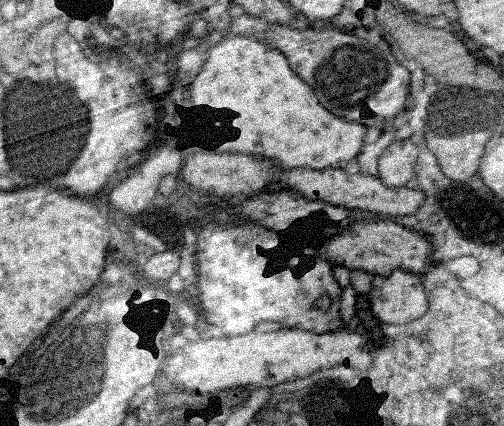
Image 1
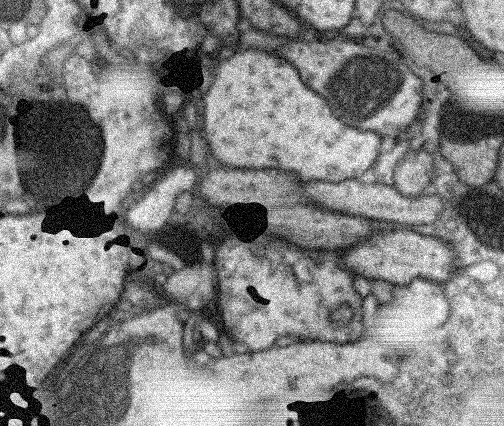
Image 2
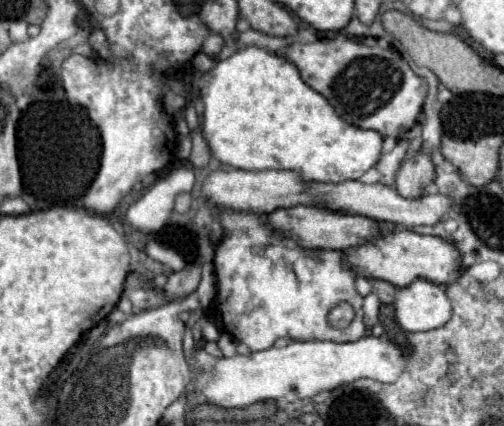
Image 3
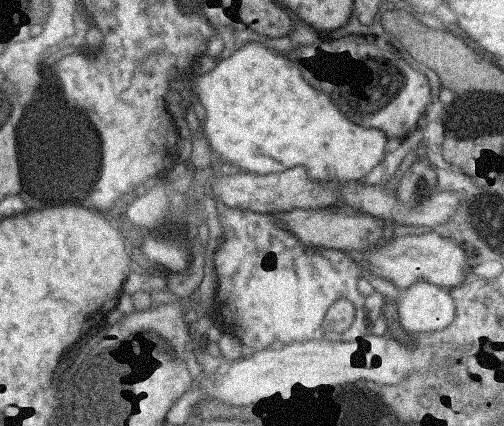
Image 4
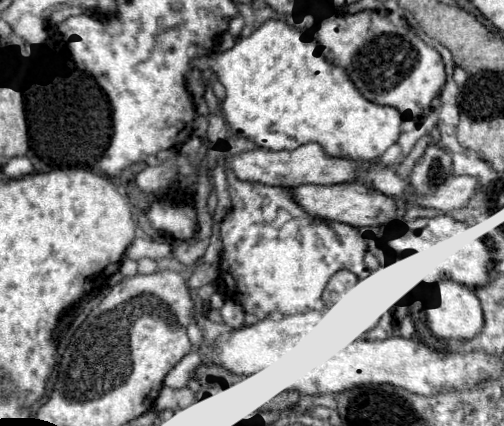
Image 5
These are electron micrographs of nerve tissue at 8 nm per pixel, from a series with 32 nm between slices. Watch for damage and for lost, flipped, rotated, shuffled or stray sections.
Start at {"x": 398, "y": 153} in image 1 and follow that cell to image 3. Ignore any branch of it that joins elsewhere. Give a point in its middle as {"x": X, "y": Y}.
{"x": 416, "y": 173}

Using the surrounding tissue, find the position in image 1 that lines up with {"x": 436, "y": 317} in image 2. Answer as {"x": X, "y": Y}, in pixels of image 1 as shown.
{"x": 415, "y": 310}

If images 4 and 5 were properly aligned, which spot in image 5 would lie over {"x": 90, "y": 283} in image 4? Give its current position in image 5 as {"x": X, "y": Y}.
{"x": 94, "y": 246}

